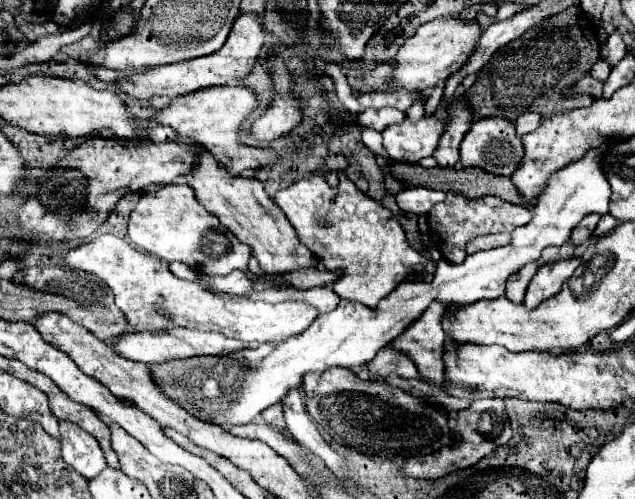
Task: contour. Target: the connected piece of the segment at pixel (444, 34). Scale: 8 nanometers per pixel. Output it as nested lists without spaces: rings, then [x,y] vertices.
[[[459,16],[435,18],[417,28],[415,36],[407,38],[397,52],[397,66],[393,68],[391,90],[431,92],[441,80],[447,80],[459,68],[463,68],[469,56],[475,52],[481,38],[481,26],[477,20],[461,20]]]

